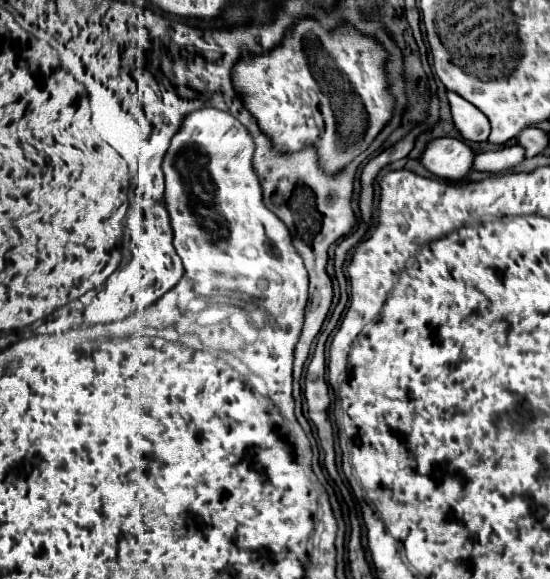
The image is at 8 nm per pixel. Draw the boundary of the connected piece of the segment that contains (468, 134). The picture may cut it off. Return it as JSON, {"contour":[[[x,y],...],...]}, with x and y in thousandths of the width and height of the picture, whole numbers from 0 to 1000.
{"contour":[[[822,157],[815,161],[815,171],[822,185],[825,216],[840,230],[840,237],[851,244],[865,244],[865,247],[887,244],[891,209],[884,206],[884,199],[873,188],[865,188],[858,178],[840,171],[836,164],[825,164]]]}

